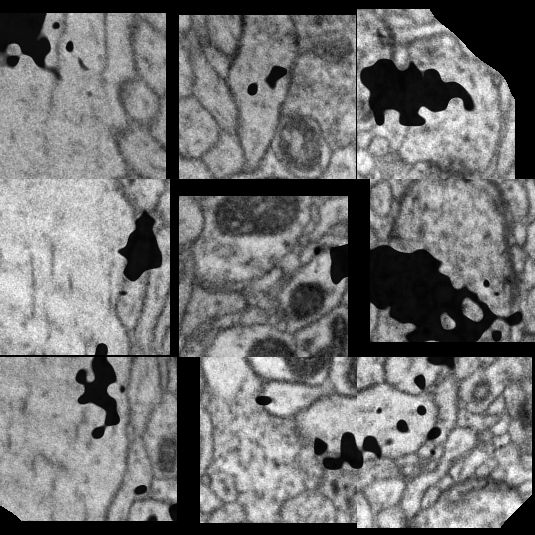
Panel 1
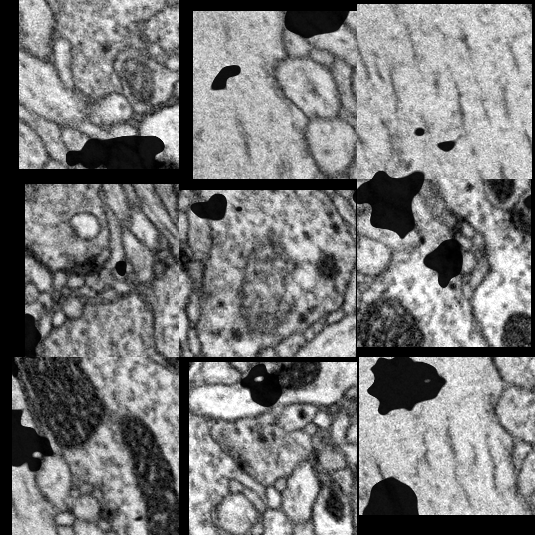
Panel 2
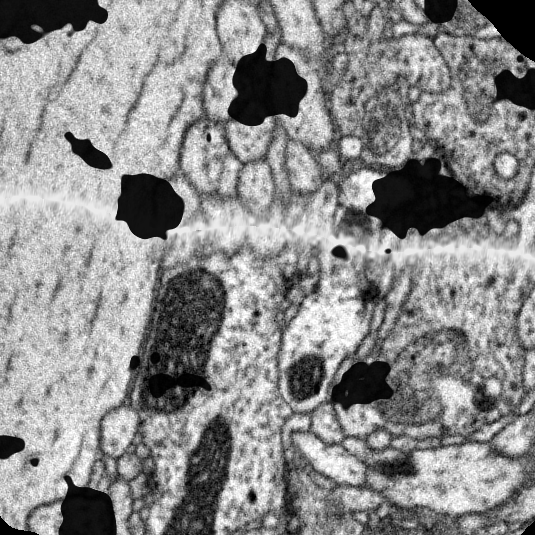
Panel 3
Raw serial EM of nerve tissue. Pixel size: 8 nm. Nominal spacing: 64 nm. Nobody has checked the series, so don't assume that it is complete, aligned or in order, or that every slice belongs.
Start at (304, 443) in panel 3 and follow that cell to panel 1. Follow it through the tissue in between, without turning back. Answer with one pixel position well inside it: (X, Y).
(282, 398)

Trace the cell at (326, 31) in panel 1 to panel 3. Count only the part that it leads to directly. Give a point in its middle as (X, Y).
(371, 65)

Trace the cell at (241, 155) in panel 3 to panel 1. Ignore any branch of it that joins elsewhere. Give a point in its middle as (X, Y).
(191, 129)

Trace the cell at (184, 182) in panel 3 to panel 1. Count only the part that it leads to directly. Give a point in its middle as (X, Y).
(144, 183)

